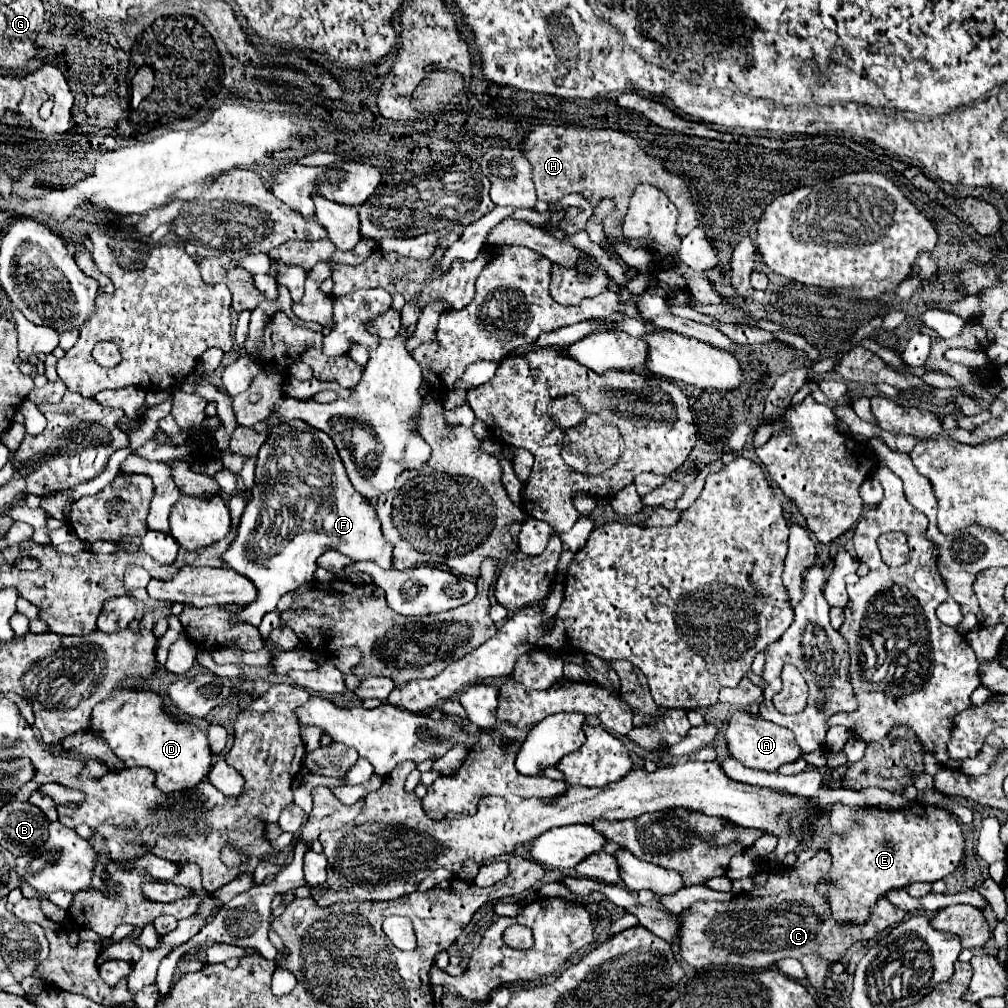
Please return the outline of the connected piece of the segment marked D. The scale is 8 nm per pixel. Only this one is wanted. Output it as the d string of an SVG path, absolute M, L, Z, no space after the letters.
M118 691L92 711L92 733L106 739L112 751L126 767L148 767L156 775L156 787L162 795L172 797L186 789L198 787L208 779L212 753L206 733L190 723L176 723L164 713L162 699L152 691Z

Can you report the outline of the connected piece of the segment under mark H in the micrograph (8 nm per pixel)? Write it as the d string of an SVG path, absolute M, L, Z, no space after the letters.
M536 125L522 145L524 157L532 165L532 179L536 185L538 199L546 203L556 203L564 195L580 193L590 199L592 205L598 205L602 199L610 197L616 201L618 209L612 217L604 219L604 231L608 241L620 239L632 247L644 247L642 241L632 241L622 235L622 217L626 215L626 203L630 201L634 189L640 183L650 183L662 189L680 211L678 235L688 235L694 227L700 225L702 213L690 195L690 187L684 177L672 173L664 167L664 161L642 151L640 143L624 131L616 129L590 129L590 127L564 127L564 125Z

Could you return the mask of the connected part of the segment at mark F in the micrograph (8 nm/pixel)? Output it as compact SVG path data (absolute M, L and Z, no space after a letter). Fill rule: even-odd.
M294 419L294 423L280 423L272 427L266 443L260 447L258 453L256 483L258 485L252 489L252 501L246 505L244 515L240 519L238 537L234 539L230 549L222 555L224 565L252 579L252 583L256 583L260 593L256 603L250 603L246 609L234 616L232 620L234 623L260 625L262 615L266 611L276 609L276 603L284 593L294 591L306 581L312 581L312 575L316 571L316 559L328 549L339 551L350 557L352 561L374 561L382 569L392 569L392 545L382 535L374 507L362 495L358 495L358 491L348 481L338 451L332 439L324 431L318 431L316 427L300 419ZM284 469L292 477L284 477Z

